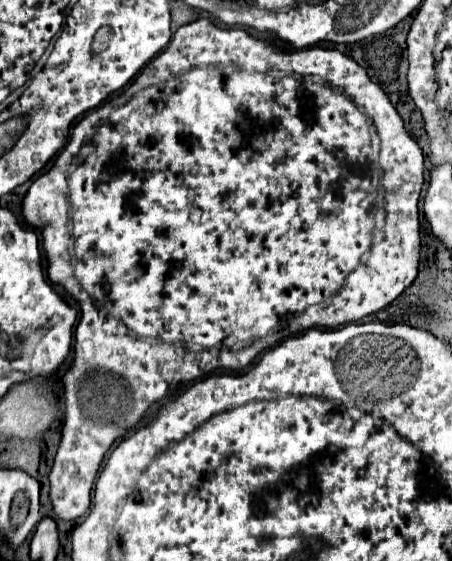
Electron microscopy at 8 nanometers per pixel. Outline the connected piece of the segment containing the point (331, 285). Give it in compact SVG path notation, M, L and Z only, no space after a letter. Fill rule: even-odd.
M199 18L199 20L195 20L195 22L191 22L191 24L185 24L185 26L181 26L175 34L173 34L173 38L171 38L171 42L167 44L167 48L159 54L159 56L155 56L145 68L143 68L143 72L137 76L137 80L131 84L131 88L127 88L125 92L123 92L123 100L125 98L129 98L125 104L121 104L119 108L115 108L113 112L111 112L111 116L109 116L109 120L107 120L107 124L103 124L103 126L99 126L99 122L101 122L101 114L99 112L91 112L89 116L85 116L83 120L79 120L75 126L73 126L73 130L71 130L71 136L69 136L69 140L67 140L67 144L65 144L65 148L59 152L59 156L55 158L55 162L53 162L53 166L45 172L45 174L41 174L41 176L37 176L35 180L33 180L33 184L31 184L31 188L29 188L29 192L25 194L25 198L23 198L23 216L25 216L25 220L33 226L33 228L37 228L39 232L41 232L41 236L43 236L43 248L45 248L45 252L47 252L47 258L49 258L49 278L55 282L55 284L61 284L77 302L79 302L79 306L81 306L81 320L76 326L75 329L75 360L73 360L73 366L69 368L69 372L63 376L63 384L65 384L65 404L67 404L67 410L65 410L65 426L63 426L63 438L61 438L61 444L59 444L59 450L57 450L57 456L55 456L55 462L53 462L53 468L51 468L51 472L49 472L49 500L51 500L51 506L53 506L53 512L55 512L55 516L59 518L59 520L77 520L79 516L83 516L87 510L89 510L89 506L91 506L91 486L93 486L93 482L95 482L95 476L97 476L97 470L99 470L99 464L101 464L101 460L103 460L103 456L105 456L105 452L111 448L111 444L115 442L115 438L119 438L127 428L131 428L133 424L137 424L139 422L139 418L143 418L143 414L145 414L145 410L153 404L153 402L157 402L159 398L163 398L165 394L169 394L169 392L173 392L175 388L179 390L179 388L185 388L185 386L189 386L193 380L197 380L197 378L201 378L201 376L207 376L207 374L211 374L213 370L239 370L239 368L245 368L245 366L249 366L251 364L251 360L255 358L255 356L259 356L265 348L269 348L269 346L275 346L275 344L279 344L281 340L285 340L285 338L289 338L289 336L295 336L295 334L301 334L301 332L305 332L305 330L309 330L311 326L319 326L319 328L337 328L337 326L345 326L345 324L349 324L349 322L355 322L355 320L361 320L363 316L369 316L369 314L373 314L373 312L379 312L379 310L383 310L387 304L391 304L413 280L415 280L415 276L417 276L417 266L419 266L419 246L421 246L421 240L417 240L417 236L419 236L419 194L421 194L421 188L423 188L423 152L421 152L421 148L419 148L419 144L405 132L405 124L403 124L403 120L401 120L401 116L397 114L397 110L391 106L391 102L389 102L389 98L385 96L385 92L377 86L377 84L373 84L371 80L369 80L369 76L367 76L367 72L353 60L353 58L349 58L349 56L345 56L345 54L341 54L339 50L333 50L333 48L321 48L321 46L313 46L313 48L305 48L305 50L287 50L287 54L283 52L283 50L279 50L279 48L275 48L275 46L271 46L271 44L267 44L267 42L263 42L263 40L257 40L257 38L253 38L253 36L249 36L245 30L241 30L241 28L229 28L229 30L223 30L223 28L217 28L211 20L207 20L207 18ZM249 72L285 72L285 74L299 74L299 76L319 76L322 83L329 85L323 86L323 84L315 84L315 82L311 82L311 80L305 80L305 78L295 78L295 76L269 76L269 74L249 74ZM353 100L357 100L357 104L361 104L361 108L365 110L365 112L369 112L369 118L371 118L370 125L374 127L376 133L370 133L371 138L369 138L369 124L367 124L367 116L353 104ZM69 200L71 200L71 220L73 220L73 236L75 236L75 276L77 276L77 280L81 282L81 286L95 298L95 300L99 300L99 302L103 302L103 306L101 304L97 304L83 288L79 290L79 284L77 284L77 280L75 280L75 276L73 276L73 236L69 236ZM145 338L149 338L149 340L163 340L163 342L171 342L171 344L151 344L149 340L145 340ZM105 378L111 378L113 380L113 386L111 386L111 390L107 390L107 392L103 392L105 396L99 396L97 394L97 388L93 390L91 388L91 382L95 382L95 386L97 386L97 380L105 380Z

